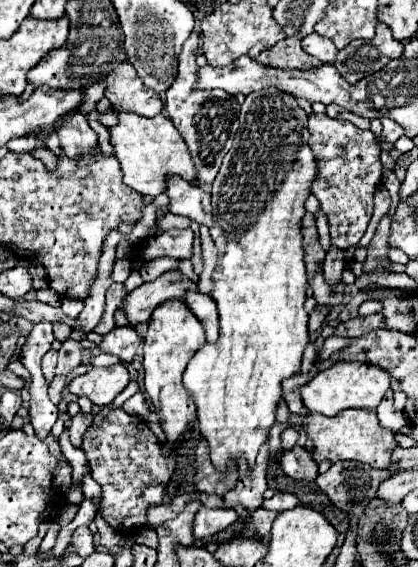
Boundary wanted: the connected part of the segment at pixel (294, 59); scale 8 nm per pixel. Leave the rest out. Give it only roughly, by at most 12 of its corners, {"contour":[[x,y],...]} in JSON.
{"contour":[[286,37],[258,61],[276,69],[310,71],[322,65]]}

